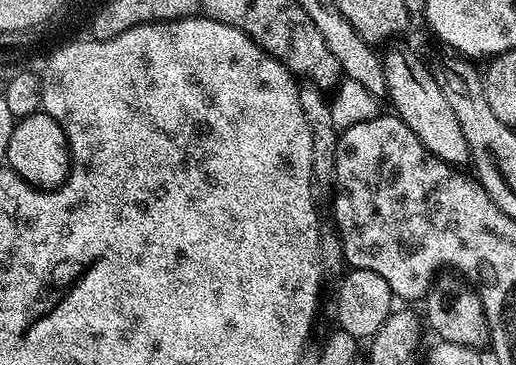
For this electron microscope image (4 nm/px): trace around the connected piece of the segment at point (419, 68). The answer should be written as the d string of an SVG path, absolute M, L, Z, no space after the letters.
M392 43L387 46L388 50L382 53L384 64L384 77L387 85L387 100L392 100L395 116L402 119L402 123L406 123L406 127L410 127L410 131L414 131L414 135L418 135L418 139L427 147L438 159L447 162L453 167L464 167L469 164L470 154L468 152L468 144L462 135L462 127L458 127L458 118L455 117L450 103L446 103L446 95L442 95L442 91L436 82L436 76L433 75L431 68L415 53L412 49L403 49L402 46L396 45L400 43Z

